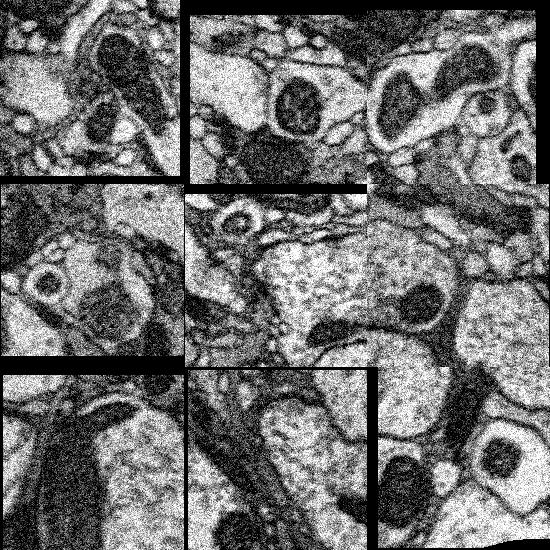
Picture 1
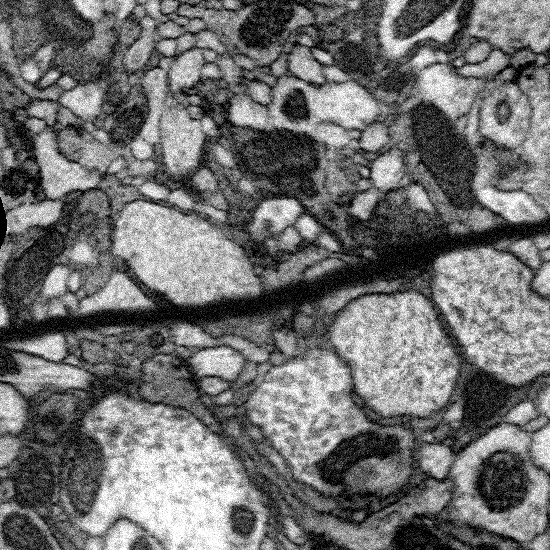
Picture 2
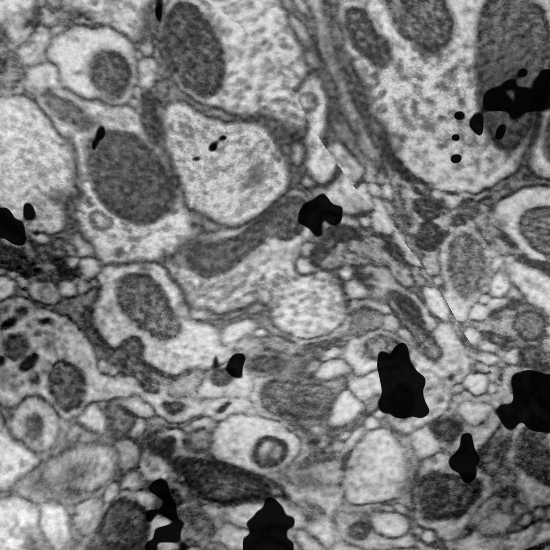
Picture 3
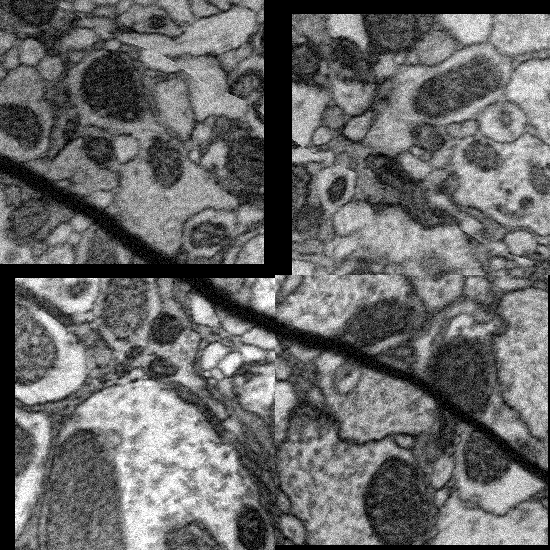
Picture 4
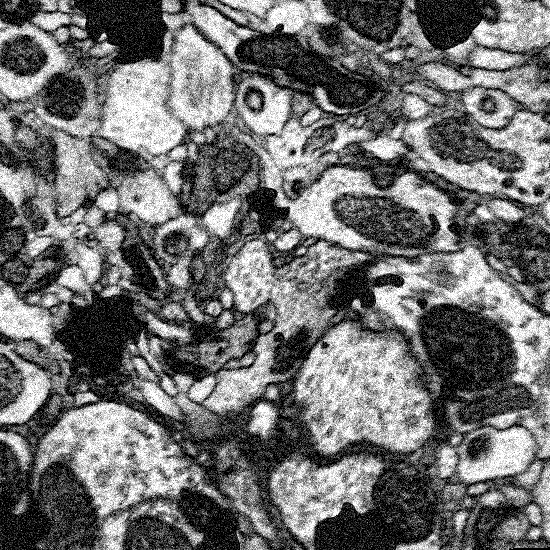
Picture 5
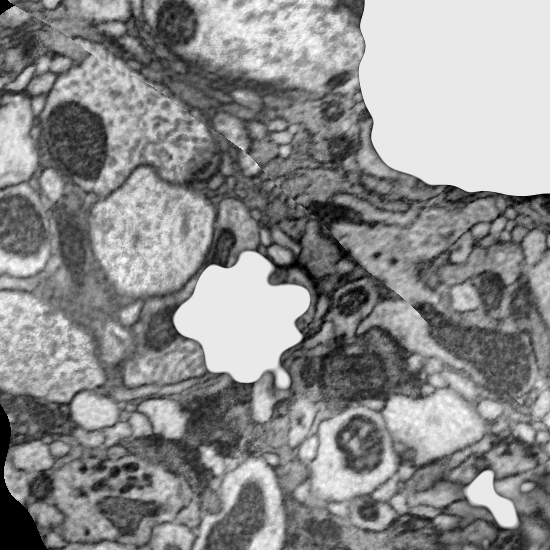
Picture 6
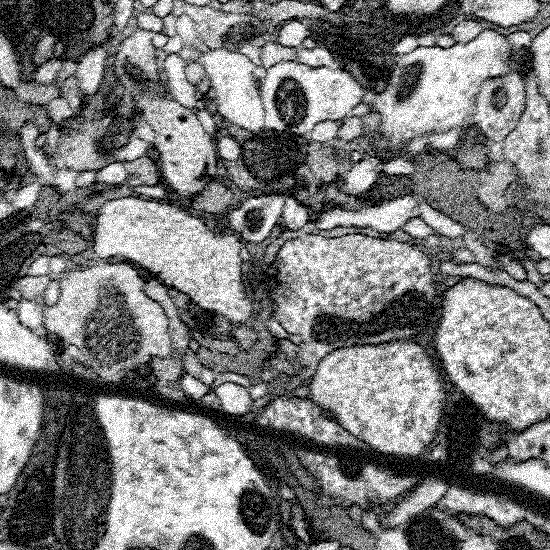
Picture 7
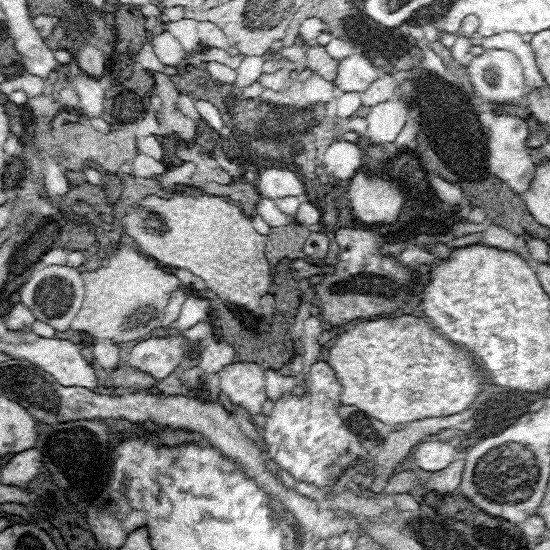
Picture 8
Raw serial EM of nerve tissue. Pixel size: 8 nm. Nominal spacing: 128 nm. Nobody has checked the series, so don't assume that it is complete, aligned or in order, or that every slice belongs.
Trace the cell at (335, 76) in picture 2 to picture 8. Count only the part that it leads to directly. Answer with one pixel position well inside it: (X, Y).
(339, 49)

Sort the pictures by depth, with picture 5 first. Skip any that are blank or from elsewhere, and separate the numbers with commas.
5, 3, 4, 6, 1, 7, 2, 8

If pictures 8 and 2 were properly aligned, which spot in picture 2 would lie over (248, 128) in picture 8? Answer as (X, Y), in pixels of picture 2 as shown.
(251, 141)

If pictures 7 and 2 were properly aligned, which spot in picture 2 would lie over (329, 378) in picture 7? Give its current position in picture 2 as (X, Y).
(340, 336)

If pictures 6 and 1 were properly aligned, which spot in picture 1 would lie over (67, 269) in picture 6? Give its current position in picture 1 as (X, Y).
(471, 400)

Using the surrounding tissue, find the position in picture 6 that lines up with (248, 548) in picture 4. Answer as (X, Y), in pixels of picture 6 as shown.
(177, 5)

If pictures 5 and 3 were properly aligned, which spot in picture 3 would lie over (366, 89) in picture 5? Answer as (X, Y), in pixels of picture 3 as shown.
(141, 452)

